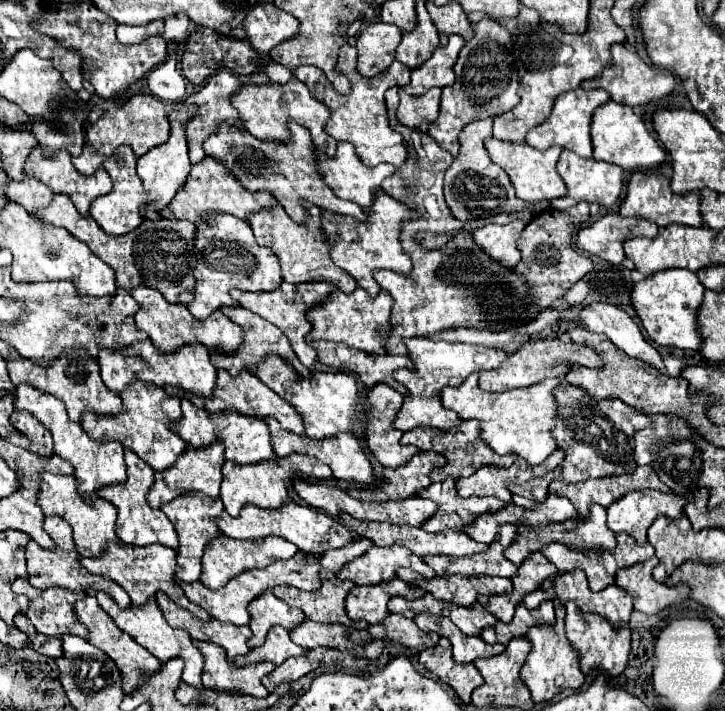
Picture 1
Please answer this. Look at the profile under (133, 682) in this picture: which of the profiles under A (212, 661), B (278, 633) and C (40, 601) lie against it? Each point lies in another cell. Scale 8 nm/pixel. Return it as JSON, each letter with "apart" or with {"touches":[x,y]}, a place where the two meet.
{"A":"apart","B":"apart","C":{"touches":[78,616]}}

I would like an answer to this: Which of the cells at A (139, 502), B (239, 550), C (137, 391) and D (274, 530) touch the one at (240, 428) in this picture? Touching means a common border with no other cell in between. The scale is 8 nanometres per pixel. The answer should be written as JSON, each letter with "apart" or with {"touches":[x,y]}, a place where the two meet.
{"A":"apart","B":"apart","C":{"touches":[177,422]},"D":"apart"}

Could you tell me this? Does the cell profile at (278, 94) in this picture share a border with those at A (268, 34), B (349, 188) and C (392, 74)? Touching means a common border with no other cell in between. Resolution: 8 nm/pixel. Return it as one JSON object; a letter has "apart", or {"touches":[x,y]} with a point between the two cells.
{"A":"apart","B":{"touches":[330,155]},"C":{"touches":[324,104]}}

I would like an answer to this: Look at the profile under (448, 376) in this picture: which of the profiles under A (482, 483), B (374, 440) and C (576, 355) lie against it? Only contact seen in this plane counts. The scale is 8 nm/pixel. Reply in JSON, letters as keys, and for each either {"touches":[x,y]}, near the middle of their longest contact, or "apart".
{"A":"apart","B":{"touches":[397,416]},"C":{"touches":[497,366]}}

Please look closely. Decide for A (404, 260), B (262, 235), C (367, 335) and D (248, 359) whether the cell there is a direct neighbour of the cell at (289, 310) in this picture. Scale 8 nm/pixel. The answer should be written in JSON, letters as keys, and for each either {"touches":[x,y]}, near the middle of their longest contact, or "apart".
{"A":"apart","B":{"touches":[311,281]},"C":{"touches":[316,306]},"D":{"touches":[281,331]}}

